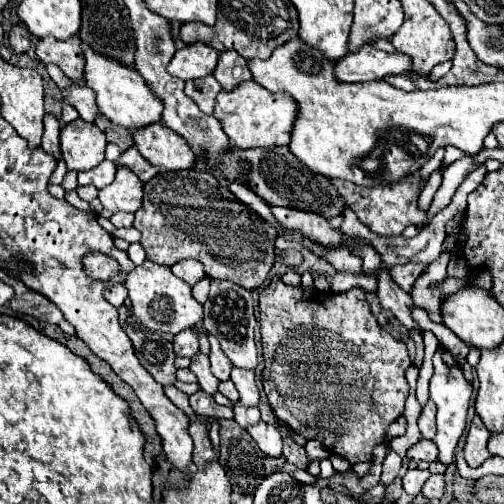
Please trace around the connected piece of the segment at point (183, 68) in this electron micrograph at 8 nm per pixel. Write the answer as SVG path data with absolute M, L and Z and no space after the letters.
M201 42L189 44L183 50L175 52L173 60L169 62L169 74L173 74L183 82L203 78L215 70L217 58L219 58L219 52L209 48L207 44L201 44Z

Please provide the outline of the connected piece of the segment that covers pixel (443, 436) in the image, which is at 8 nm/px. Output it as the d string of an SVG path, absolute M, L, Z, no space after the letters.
M441 344L435 350L433 356L433 376L431 376L431 384L429 384L429 392L431 392L431 400L437 404L437 434L433 438L433 442L439 448L439 460L449 466L453 462L453 452L455 446L465 430L465 418L467 418L467 408L469 408L469 400L473 394L473 386L471 382L463 376L457 360L453 358L453 354L443 348Z

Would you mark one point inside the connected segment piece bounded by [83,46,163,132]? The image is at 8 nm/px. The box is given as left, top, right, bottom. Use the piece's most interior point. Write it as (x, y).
(122, 96)

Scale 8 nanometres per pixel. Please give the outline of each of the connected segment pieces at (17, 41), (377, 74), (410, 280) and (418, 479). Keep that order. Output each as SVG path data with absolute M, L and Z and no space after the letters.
M21 22L13 24L9 30L9 48L13 48L15 52L27 52L29 46L31 46L31 38L27 28Z
M363 44L355 52L345 54L345 58L335 62L335 78L339 82L369 82L369 80L381 80L383 76L389 76L389 74L409 74L409 72L415 72L411 68L409 56L399 54L399 52L391 52L391 54L381 52L381 50L375 50L373 46L367 46L367 44Z
M403 264L403 266L393 266L391 268L391 276L393 276L393 280L405 290L405 292L411 292L411 288L413 288L413 284L415 284L415 280L419 278L419 274L421 274L423 270L421 270L421 266L417 266L417 264Z
M409 468L403 476L403 488L409 496L417 496L429 478L429 470L419 470L419 468Z

